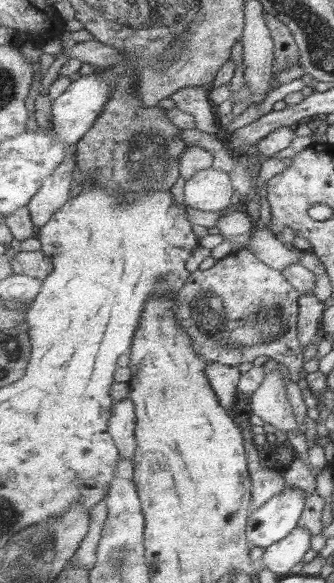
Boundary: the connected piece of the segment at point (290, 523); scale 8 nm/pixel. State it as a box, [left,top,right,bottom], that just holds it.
[248,484,305,549]

